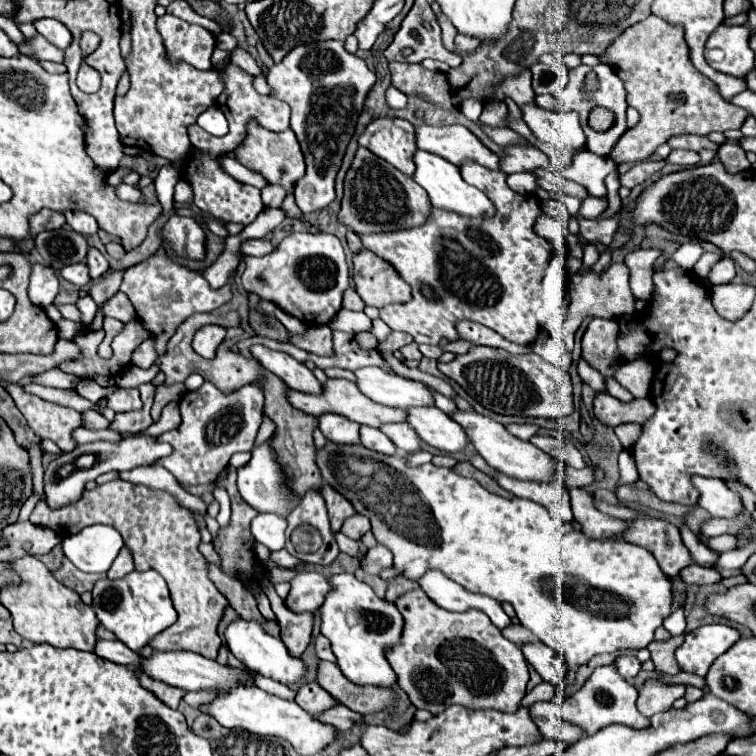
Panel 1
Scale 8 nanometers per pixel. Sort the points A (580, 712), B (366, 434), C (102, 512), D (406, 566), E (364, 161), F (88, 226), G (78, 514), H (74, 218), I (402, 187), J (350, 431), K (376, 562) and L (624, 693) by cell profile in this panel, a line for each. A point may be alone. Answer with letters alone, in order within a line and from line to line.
A L
B
C G
D
E I
F H
J
K

